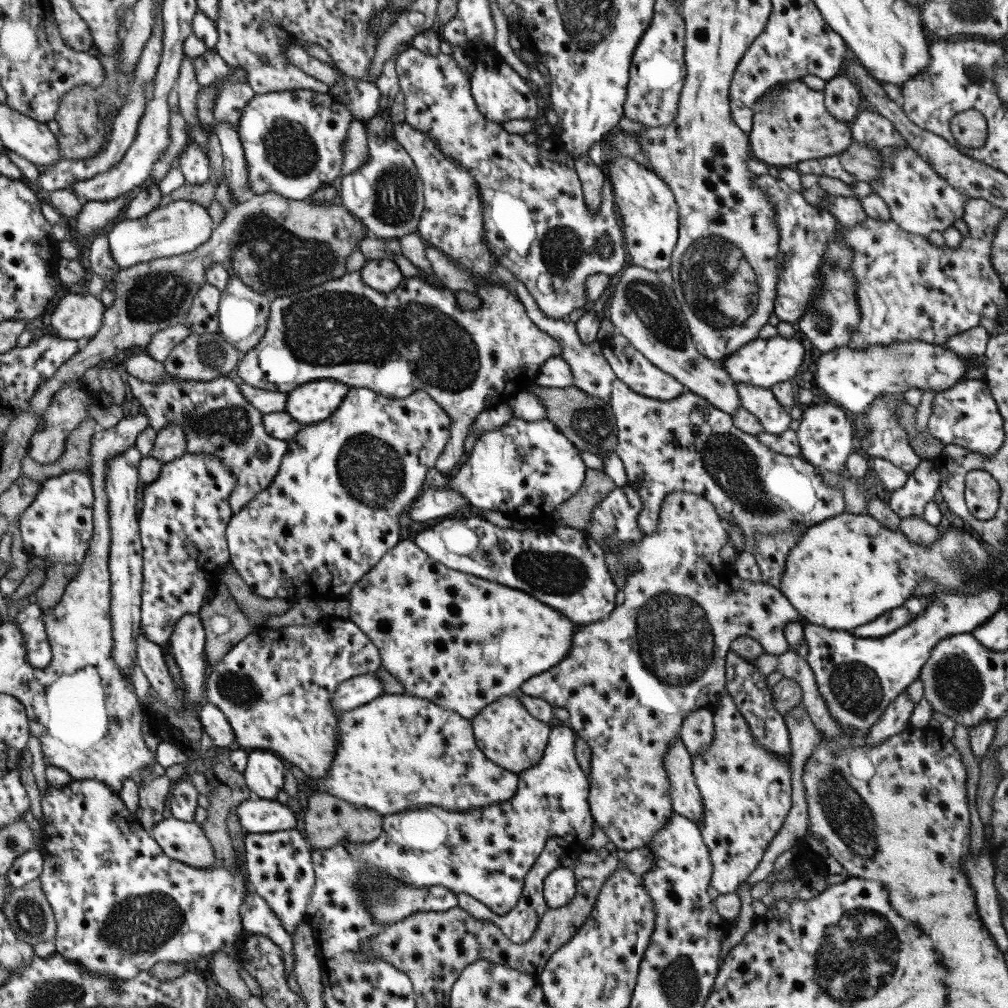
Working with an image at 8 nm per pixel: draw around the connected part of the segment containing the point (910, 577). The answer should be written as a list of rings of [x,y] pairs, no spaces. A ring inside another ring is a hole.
[[[843,512],[810,525],[803,531],[803,535],[785,557],[785,568],[778,589],[807,623],[829,630],[850,632],[876,619],[881,613],[901,606],[912,596],[919,577],[931,579],[933,585],[943,592],[956,592],[966,578],[986,577],[986,572],[993,566],[980,540],[975,539],[966,527],[946,528],[929,546],[921,546],[909,542],[901,531],[881,526],[871,515]]]

